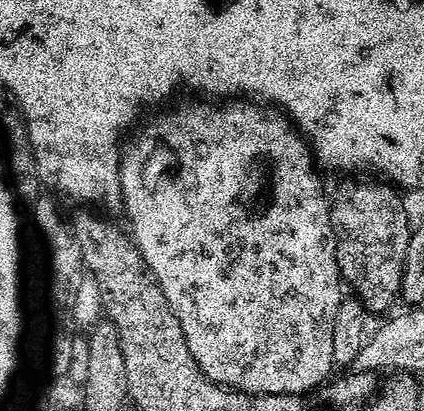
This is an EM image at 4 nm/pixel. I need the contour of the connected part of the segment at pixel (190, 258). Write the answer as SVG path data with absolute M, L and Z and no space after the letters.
M212 100L196 101L200 102L176 106L150 119L128 143L123 143L118 154L118 186L120 182L120 198L124 201L124 214L128 217L126 233L144 261L144 269L160 290L164 304L180 330L180 337L196 361L196 367L209 382L239 390L241 394L303 395L304 390L314 389L324 377L329 377L326 350L323 345L320 347L320 326L322 330L330 307L337 301L336 289L342 286L336 248L328 224L330 202L326 194L324 198L324 186L316 175L317 163L304 135L279 109L264 104L255 106L252 100L224 100L221 106L215 106Z

